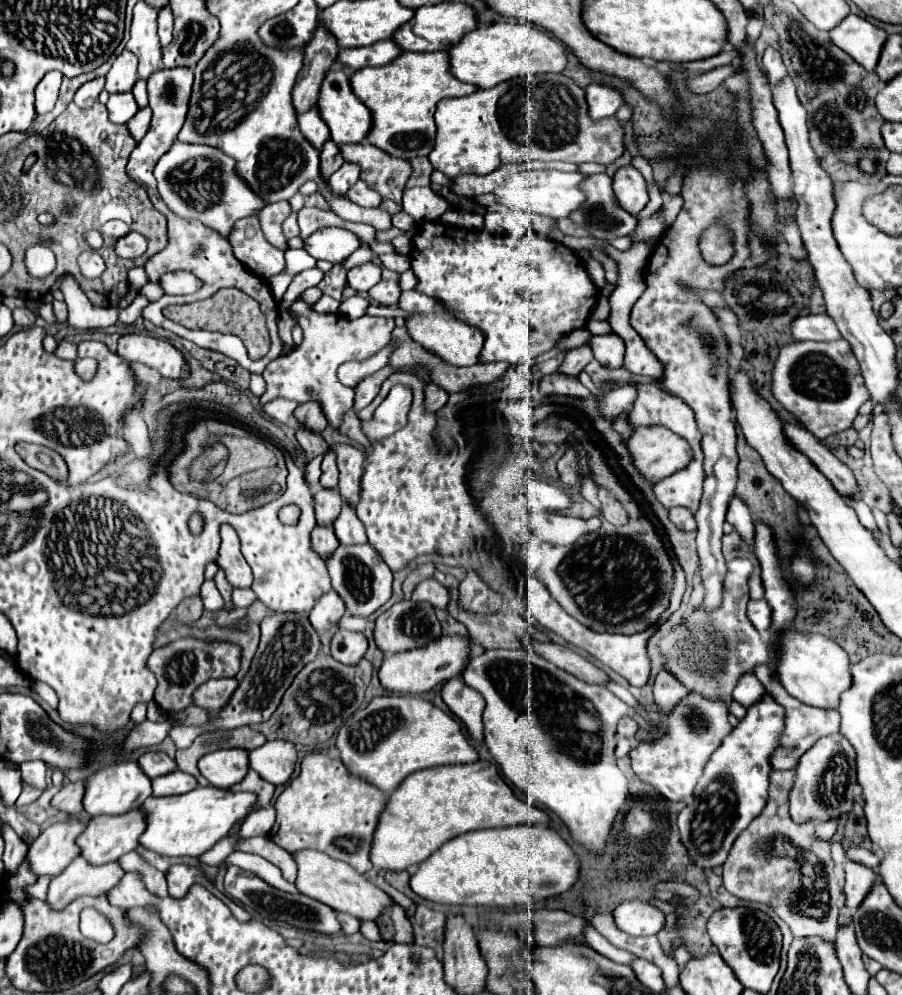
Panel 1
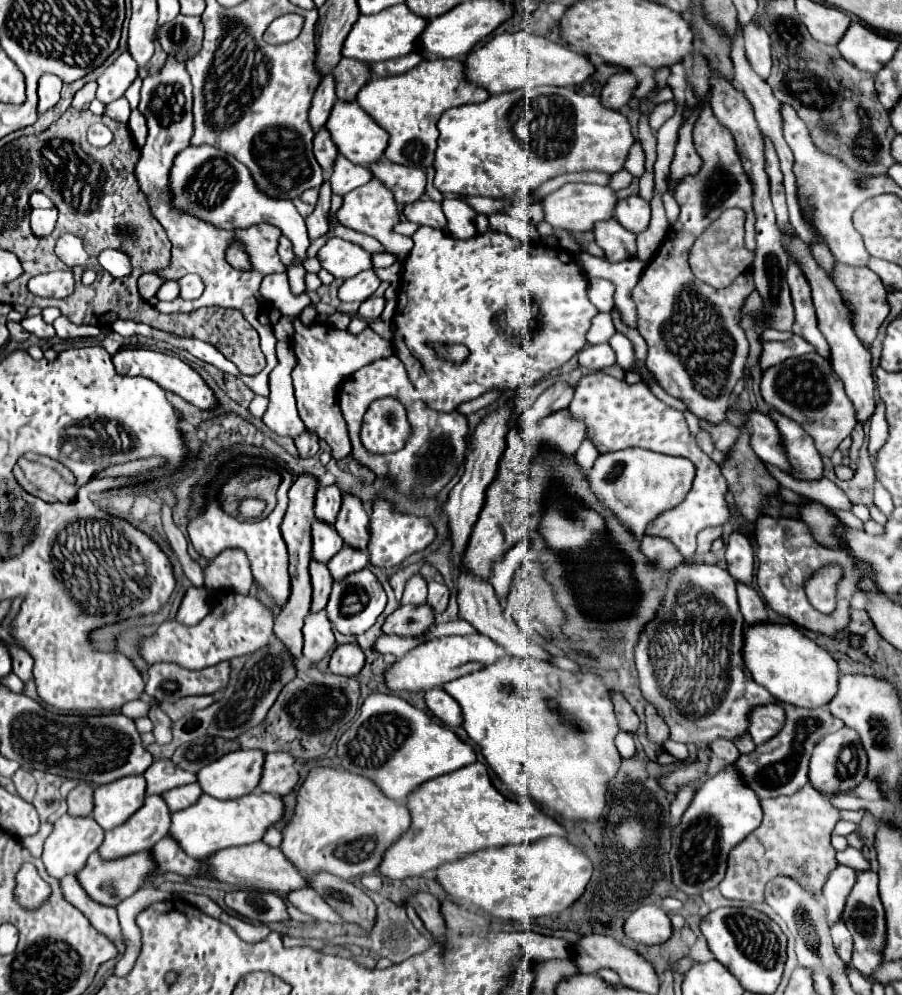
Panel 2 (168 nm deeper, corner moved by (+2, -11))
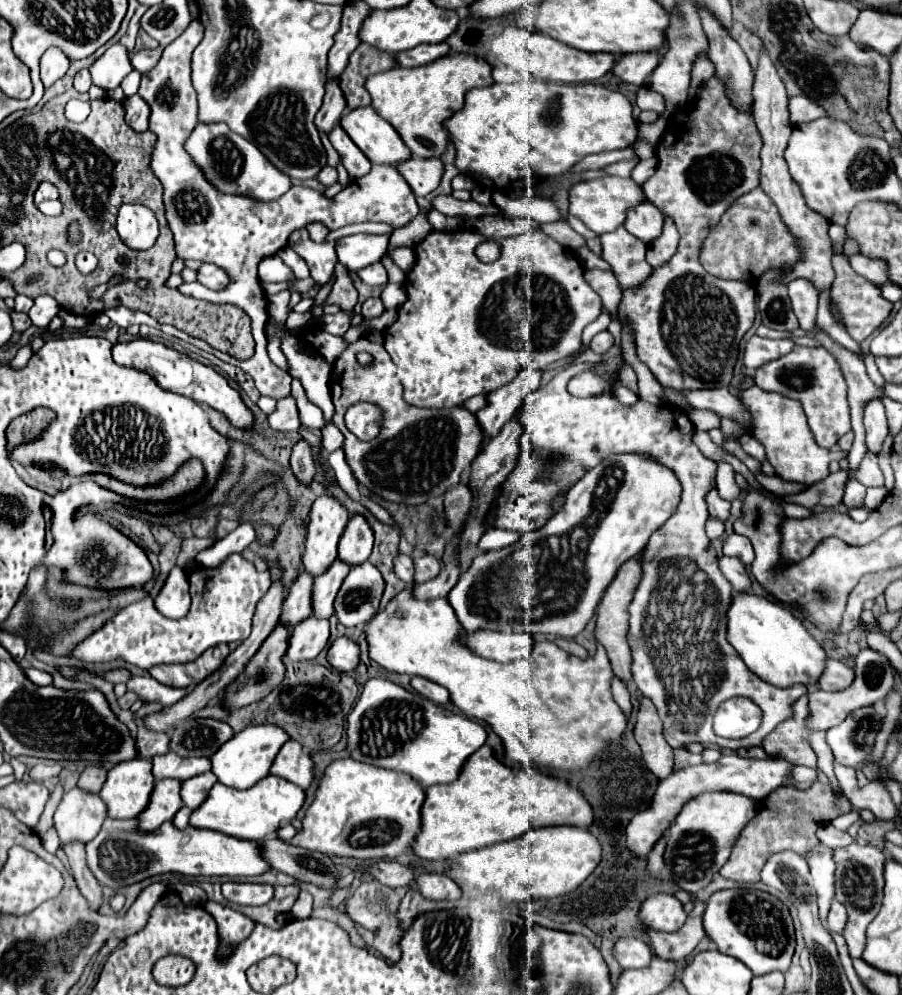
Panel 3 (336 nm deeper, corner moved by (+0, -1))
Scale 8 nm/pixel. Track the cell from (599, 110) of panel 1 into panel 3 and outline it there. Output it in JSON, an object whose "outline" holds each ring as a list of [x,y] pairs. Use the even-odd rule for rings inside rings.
{"outline":[[[657,51],[623,53],[619,63],[613,67],[613,73],[619,75],[619,79],[623,79],[623,81],[641,87],[645,83],[645,77],[651,75],[651,71],[657,65],[659,65],[659,53]]]}

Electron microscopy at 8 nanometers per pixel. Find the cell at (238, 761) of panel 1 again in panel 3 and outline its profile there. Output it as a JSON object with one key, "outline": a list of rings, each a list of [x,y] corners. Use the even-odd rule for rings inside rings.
{"outline":[[[255,725],[255,727],[247,727],[239,733],[235,733],[227,743],[223,743],[219,747],[219,751],[211,757],[213,763],[213,773],[217,775],[217,779],[227,785],[227,787],[235,787],[235,789],[249,789],[253,787],[257,781],[261,781],[263,777],[269,775],[269,769],[279,753],[279,749],[289,741],[287,731],[283,731],[281,727],[275,725]]]}

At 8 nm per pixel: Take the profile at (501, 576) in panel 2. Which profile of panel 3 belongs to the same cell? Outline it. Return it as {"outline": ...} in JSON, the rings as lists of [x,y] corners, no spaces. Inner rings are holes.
{"outline":[[[487,529],[483,533],[483,537],[479,539],[477,547],[487,551],[487,549],[495,549],[495,547],[507,547],[511,545],[515,539],[519,539],[519,535],[515,535],[515,531],[499,531],[499,529]]]}

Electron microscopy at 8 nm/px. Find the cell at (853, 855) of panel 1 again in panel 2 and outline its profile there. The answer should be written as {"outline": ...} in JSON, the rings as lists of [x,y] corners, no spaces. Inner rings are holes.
{"outline":[[[847,847],[845,851],[837,853],[837,861],[839,861],[841,865],[847,865],[847,867],[855,869],[855,871],[869,871],[869,869],[871,869],[871,865],[869,865],[869,861],[863,857],[863,853],[857,851],[857,849],[853,849],[853,847]]]}

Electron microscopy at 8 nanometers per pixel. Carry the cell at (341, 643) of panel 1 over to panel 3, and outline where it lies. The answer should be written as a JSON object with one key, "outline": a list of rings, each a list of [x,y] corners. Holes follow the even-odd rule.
{"outline":[[[339,637],[331,643],[327,661],[339,673],[349,673],[359,665],[359,645],[347,637]]]}

